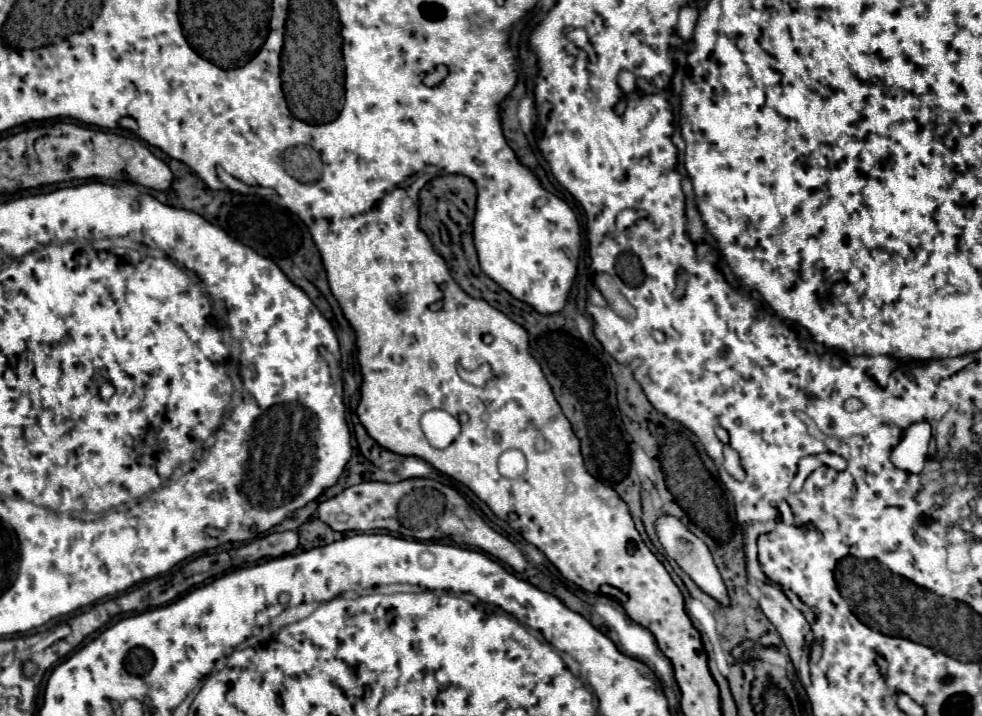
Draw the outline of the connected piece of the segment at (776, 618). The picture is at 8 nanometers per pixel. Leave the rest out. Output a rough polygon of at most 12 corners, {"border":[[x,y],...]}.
{"border":[[760,587],[760,609],[798,665],[811,625],[780,587]]}

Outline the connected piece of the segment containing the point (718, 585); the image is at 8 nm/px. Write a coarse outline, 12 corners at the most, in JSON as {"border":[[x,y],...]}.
{"border":[[660,515],[656,537],[668,557],[710,597],[728,605],[704,541],[680,519]]}

